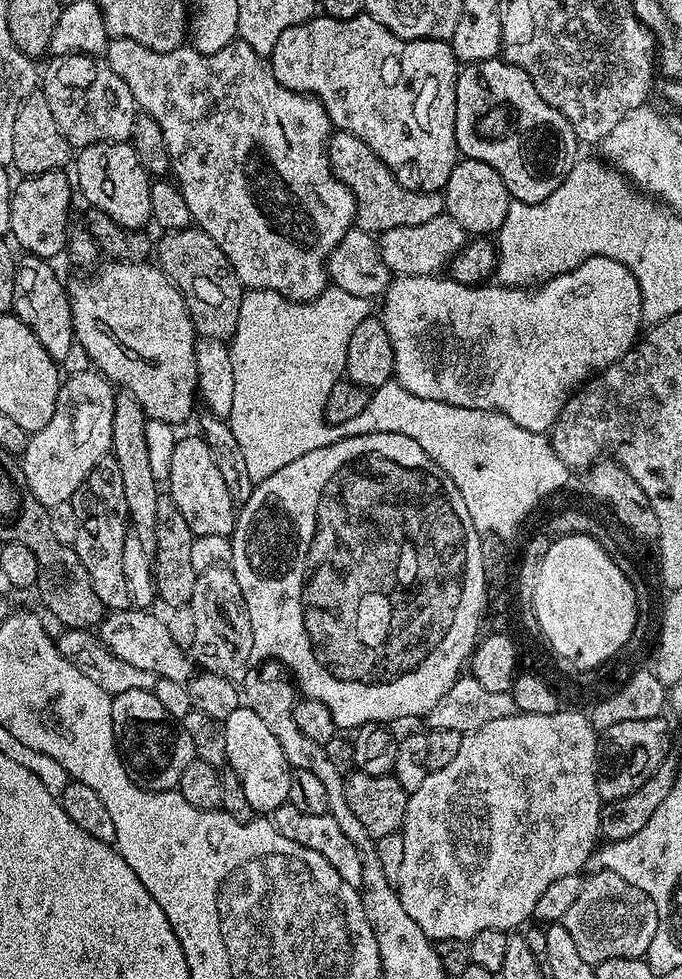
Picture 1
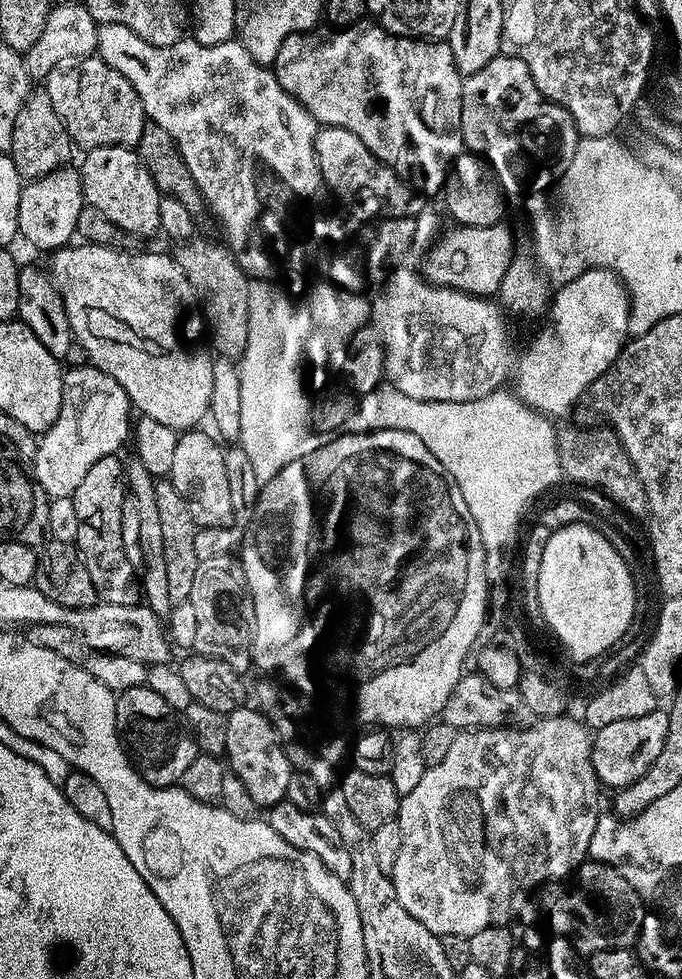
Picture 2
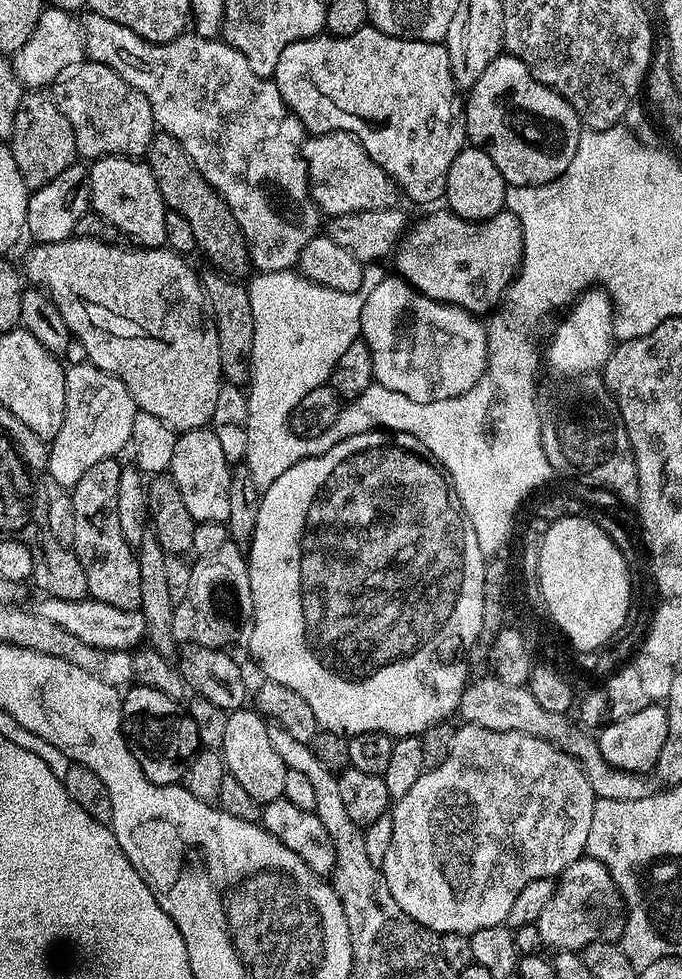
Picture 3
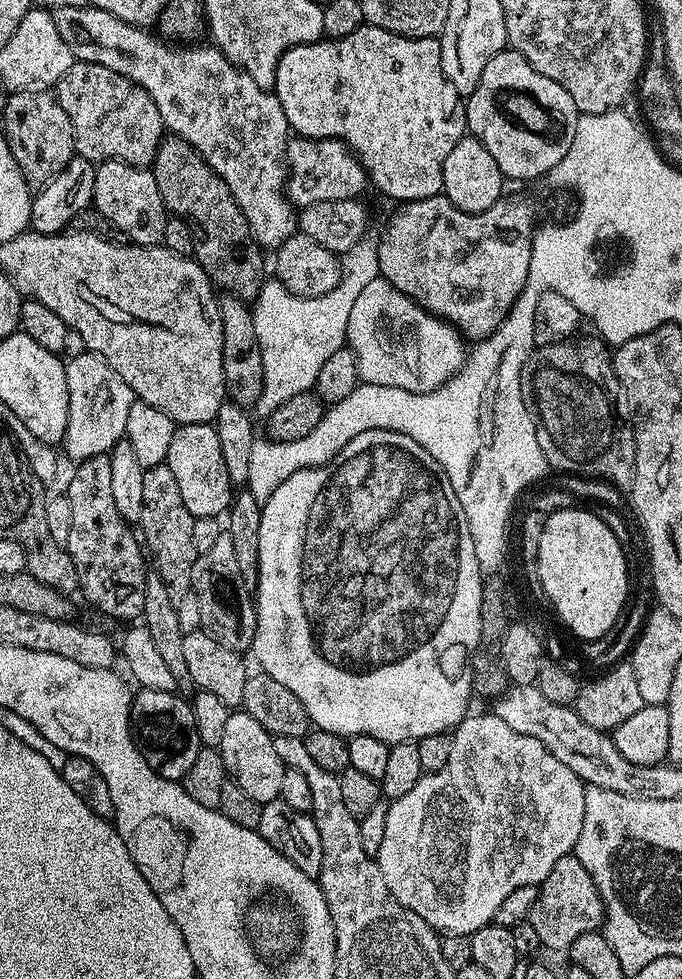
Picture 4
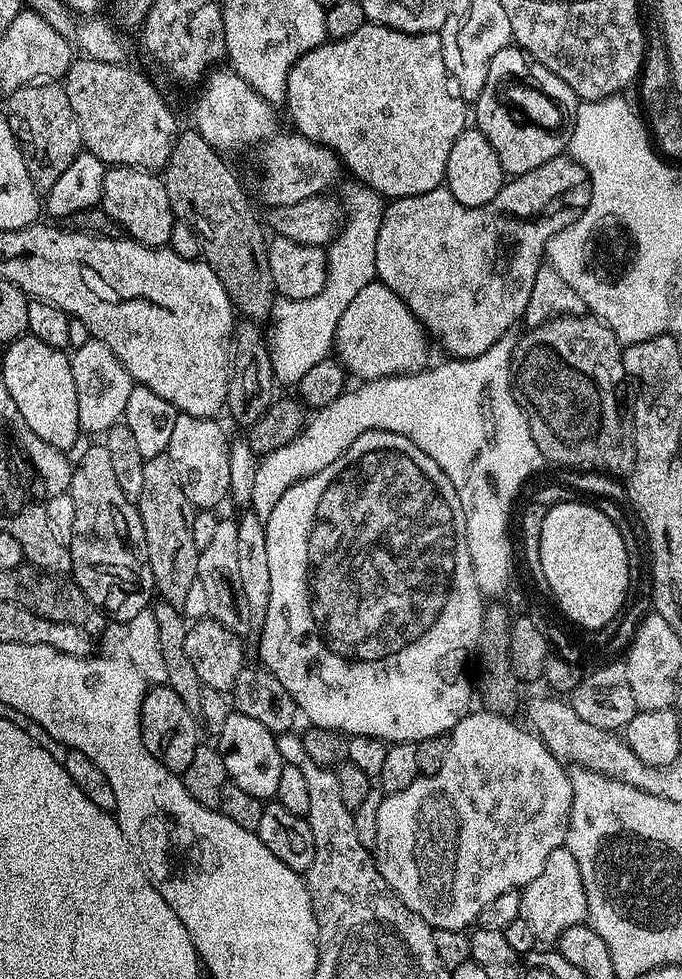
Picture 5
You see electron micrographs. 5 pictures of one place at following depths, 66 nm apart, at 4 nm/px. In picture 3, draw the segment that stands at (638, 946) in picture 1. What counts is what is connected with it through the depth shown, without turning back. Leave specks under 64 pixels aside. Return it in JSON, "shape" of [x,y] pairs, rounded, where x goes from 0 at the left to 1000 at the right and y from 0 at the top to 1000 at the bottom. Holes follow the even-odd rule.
{"shape":[[[867,876],[836,880],[836,885],[821,891],[814,903],[815,912],[783,937],[786,949],[805,969],[850,972],[861,964],[887,955],[886,947],[891,944],[891,931],[897,927],[900,904],[891,892]]]}

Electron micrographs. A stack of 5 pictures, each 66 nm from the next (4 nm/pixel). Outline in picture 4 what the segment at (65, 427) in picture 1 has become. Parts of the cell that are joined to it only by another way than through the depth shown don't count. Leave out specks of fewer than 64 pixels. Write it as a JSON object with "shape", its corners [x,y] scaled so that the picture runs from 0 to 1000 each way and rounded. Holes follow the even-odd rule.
{"shape":[[[125,360],[101,365],[95,371],[100,398],[98,443],[92,453],[98,462],[116,472],[128,467],[154,465],[172,450],[180,448],[186,424],[198,404],[191,394],[141,360]]]}

